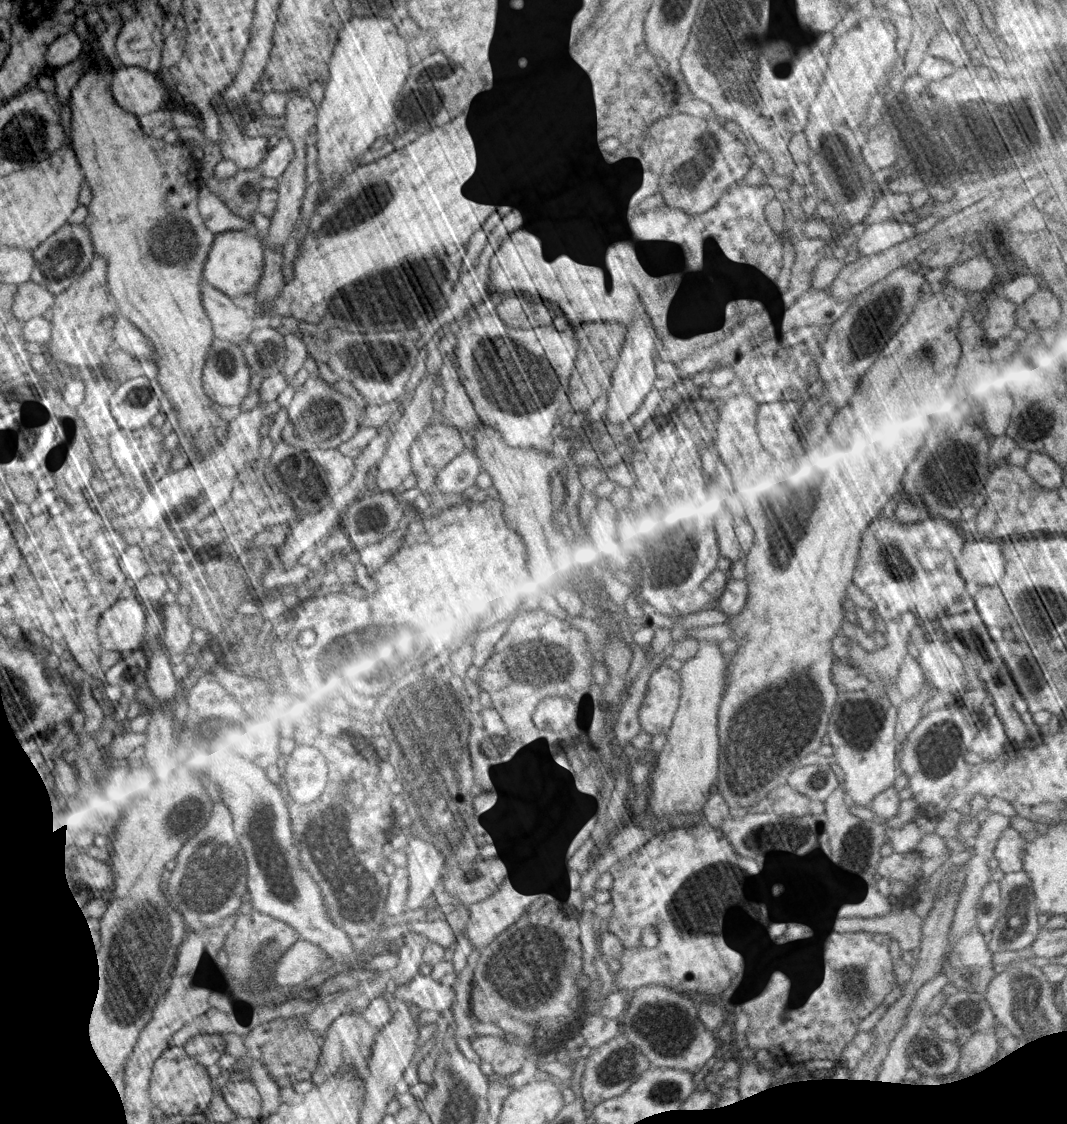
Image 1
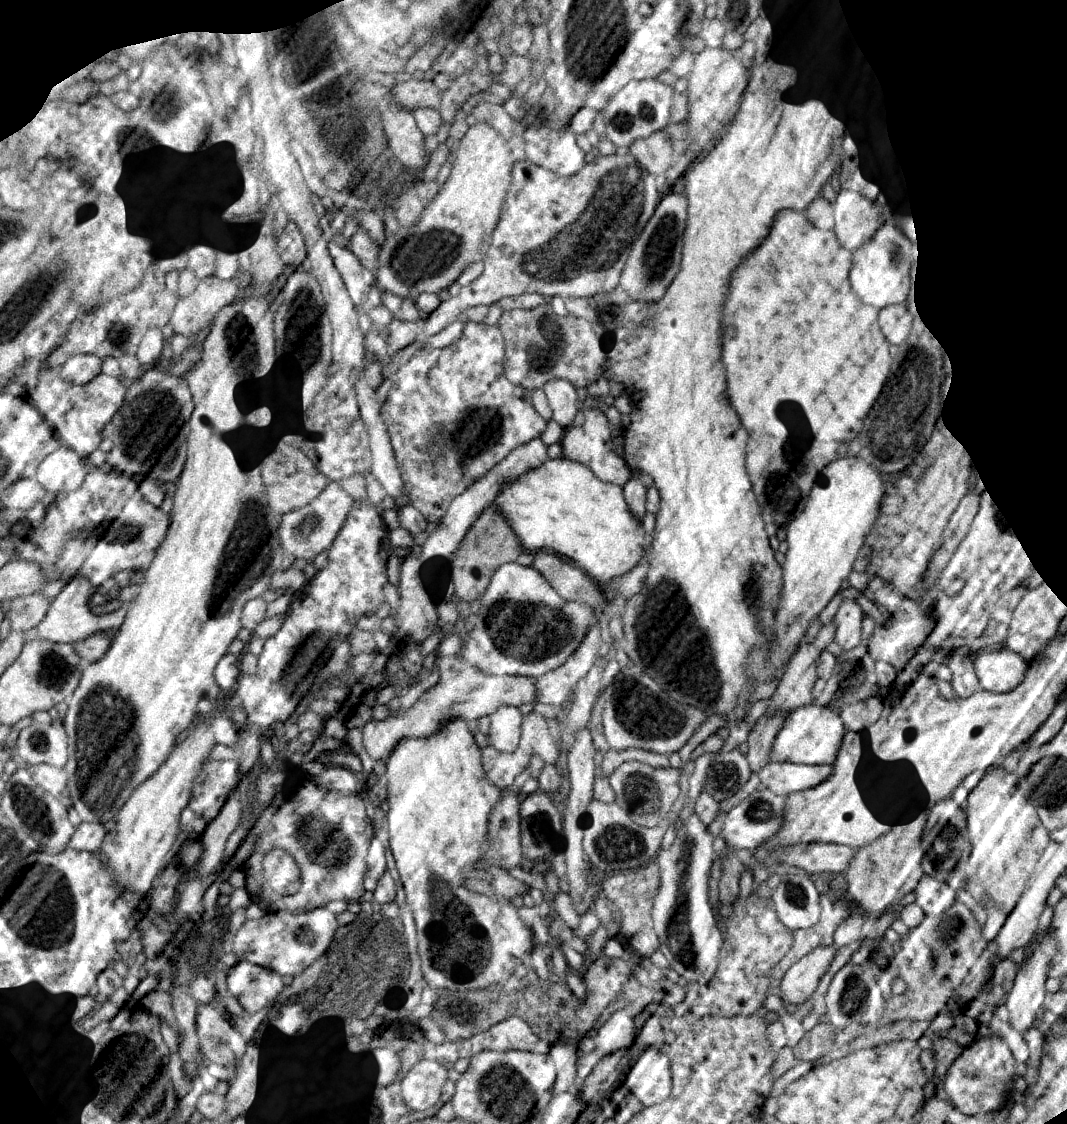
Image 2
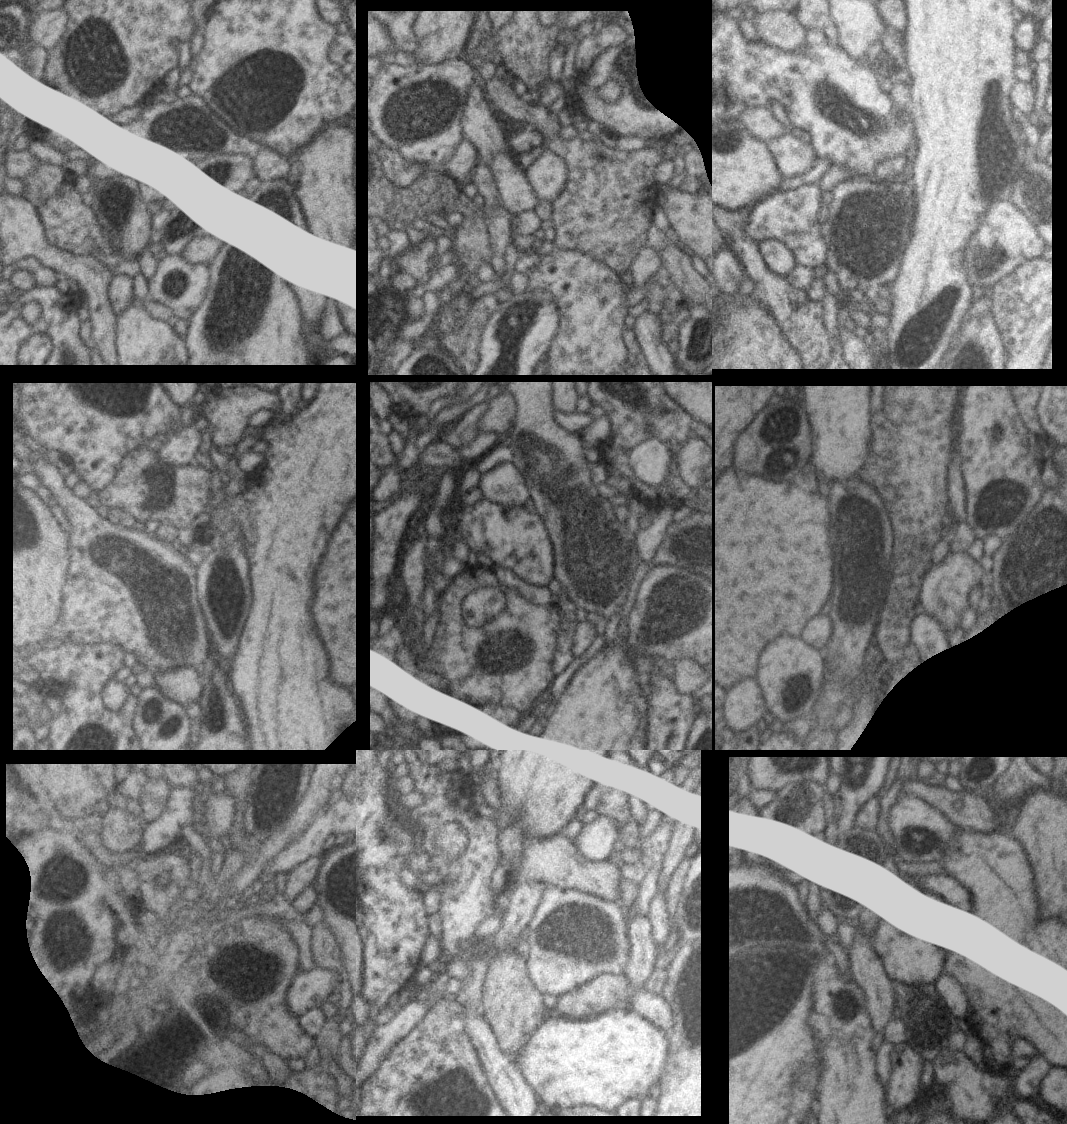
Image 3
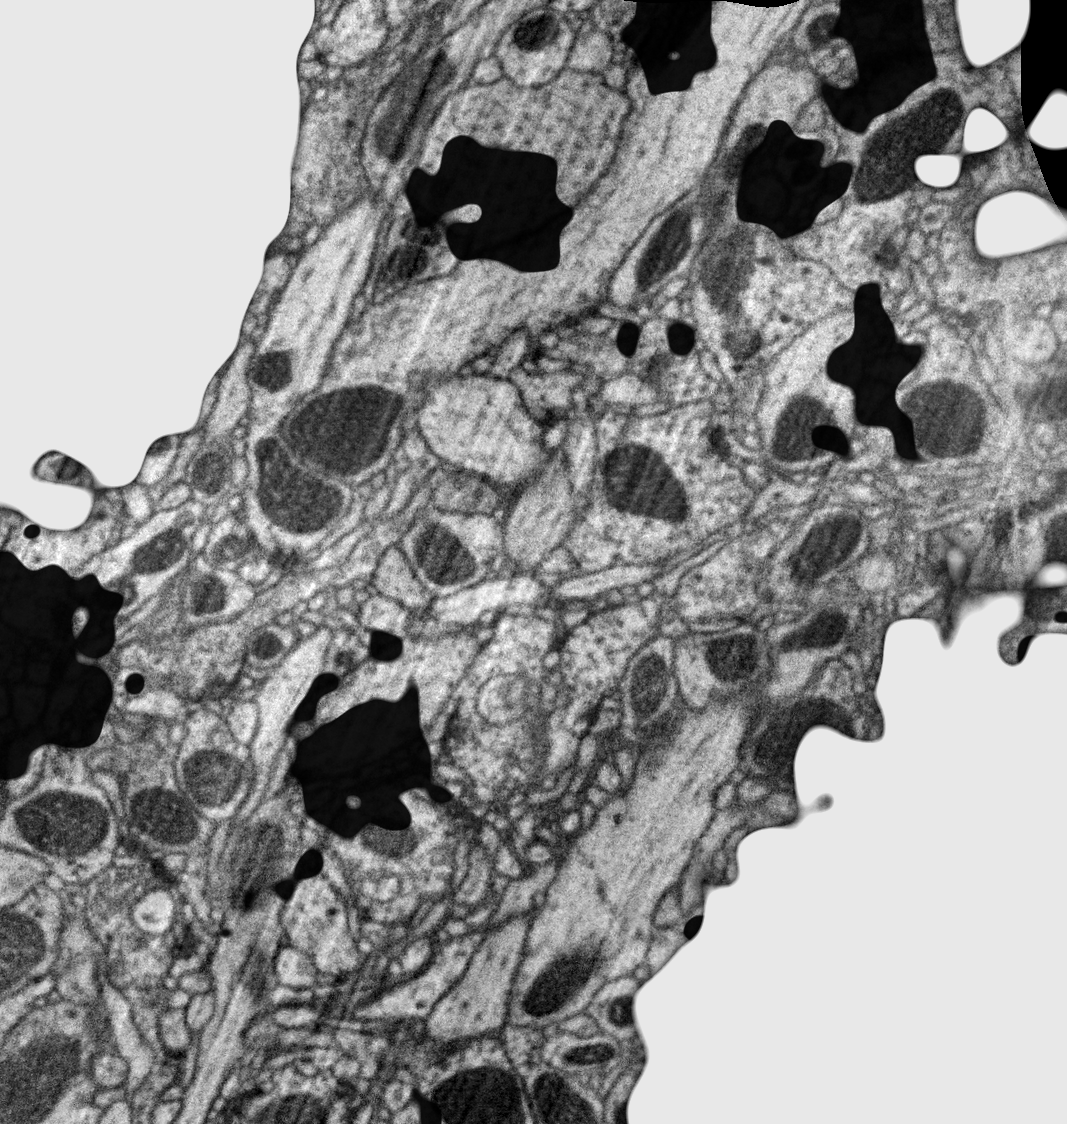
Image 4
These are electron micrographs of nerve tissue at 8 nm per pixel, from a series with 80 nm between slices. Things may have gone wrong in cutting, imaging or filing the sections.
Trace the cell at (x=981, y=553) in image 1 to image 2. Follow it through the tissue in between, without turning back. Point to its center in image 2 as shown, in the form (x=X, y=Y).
(x=63, y=470)

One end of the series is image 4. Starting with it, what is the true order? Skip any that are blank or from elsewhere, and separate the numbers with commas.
4, 3, 2, 1

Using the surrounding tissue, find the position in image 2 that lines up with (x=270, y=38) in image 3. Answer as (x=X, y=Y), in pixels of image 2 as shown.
(x=31, y=960)

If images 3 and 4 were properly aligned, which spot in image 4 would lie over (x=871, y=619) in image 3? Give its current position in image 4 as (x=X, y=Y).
(x=432, y=52)

